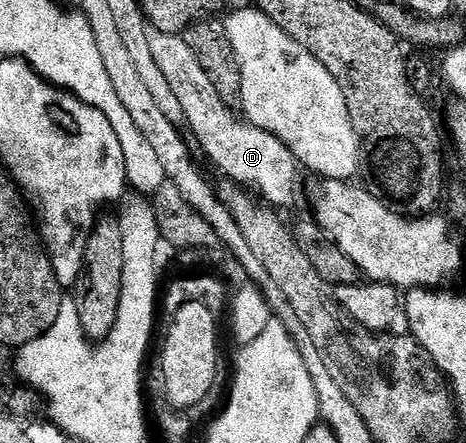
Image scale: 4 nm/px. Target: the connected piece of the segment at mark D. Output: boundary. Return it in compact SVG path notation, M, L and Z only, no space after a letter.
M148 27L147 33L153 58L169 81L173 94L177 94L186 127L191 127L200 150L228 176L224 176L228 181L252 193L260 192L264 196L262 199L276 209L293 207L299 200L303 184L299 181L301 165L286 140L259 128L250 119L242 120L235 113L236 109L225 103L221 94L217 94L213 82L209 82L209 74L201 70L197 54L193 54L182 34L165 34L165 30L153 27Z

